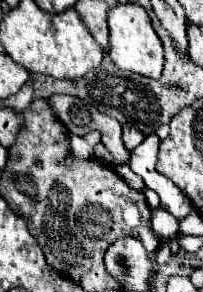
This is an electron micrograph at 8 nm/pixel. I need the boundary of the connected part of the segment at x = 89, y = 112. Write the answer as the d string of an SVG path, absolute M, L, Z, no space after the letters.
M54 95L52 105L54 105L56 117L66 125L66 129L72 135L82 137L88 131L96 129L96 131L100 131L104 145L114 155L116 165L128 163L130 151L124 147L124 143L120 139L122 131L120 131L120 123L116 119L100 113L92 105L80 101L80 99L72 97L72 95Z

